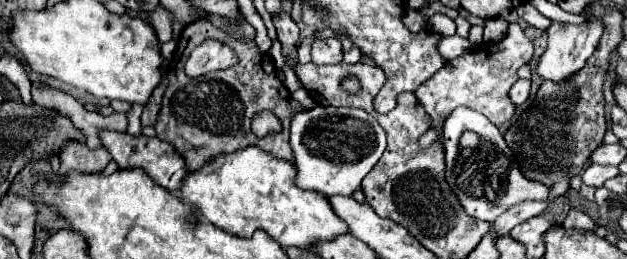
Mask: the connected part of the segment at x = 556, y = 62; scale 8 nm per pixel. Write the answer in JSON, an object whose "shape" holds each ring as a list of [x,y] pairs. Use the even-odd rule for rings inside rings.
{"shape":[[[592,16],[590,20],[586,20],[580,26],[574,24],[564,24],[564,22],[552,22],[552,26],[548,28],[548,48],[546,52],[540,56],[540,62],[536,66],[536,72],[540,78],[550,80],[550,82],[566,82],[574,72],[578,72],[588,56],[592,56],[592,52],[598,46],[598,40],[604,32],[604,24],[598,16]]]}

